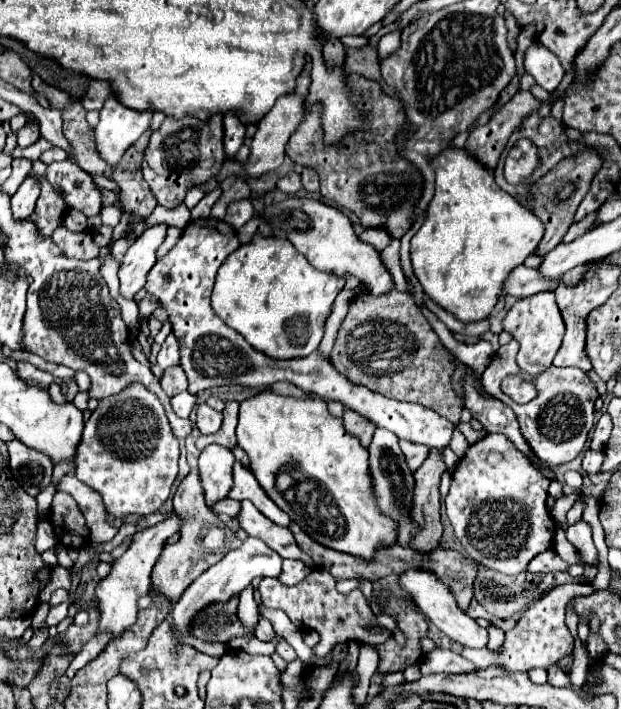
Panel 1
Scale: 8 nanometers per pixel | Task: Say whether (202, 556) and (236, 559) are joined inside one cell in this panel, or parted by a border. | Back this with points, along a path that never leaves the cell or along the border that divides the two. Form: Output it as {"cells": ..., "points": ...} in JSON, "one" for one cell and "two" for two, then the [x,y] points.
{"cells":"two","points":[[174,603],[179,601],[185,590],[203,572],[206,572],[213,564],[222,560],[227,552],[240,548],[243,542]]}

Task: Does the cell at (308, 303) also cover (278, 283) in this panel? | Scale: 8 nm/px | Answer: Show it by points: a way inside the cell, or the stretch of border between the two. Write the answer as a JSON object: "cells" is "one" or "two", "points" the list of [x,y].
{"cells":"one","points":[[302,305]]}

